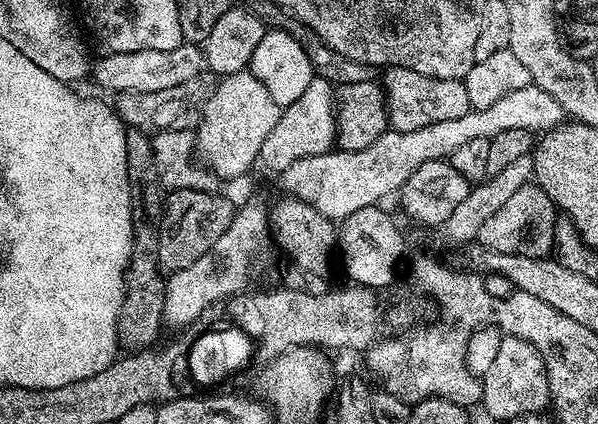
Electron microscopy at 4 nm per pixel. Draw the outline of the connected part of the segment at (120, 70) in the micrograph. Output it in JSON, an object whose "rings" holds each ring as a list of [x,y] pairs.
{"rings":[[[181,42],[173,50],[137,50],[129,54],[103,54],[100,60],[93,64],[93,76],[95,72],[95,80],[103,88],[108,88],[111,94],[120,92],[132,92],[133,90],[141,90],[148,92],[149,90],[170,90],[172,86],[181,86],[181,82],[189,82],[196,79],[204,71],[204,49],[198,44],[188,44]]]}

